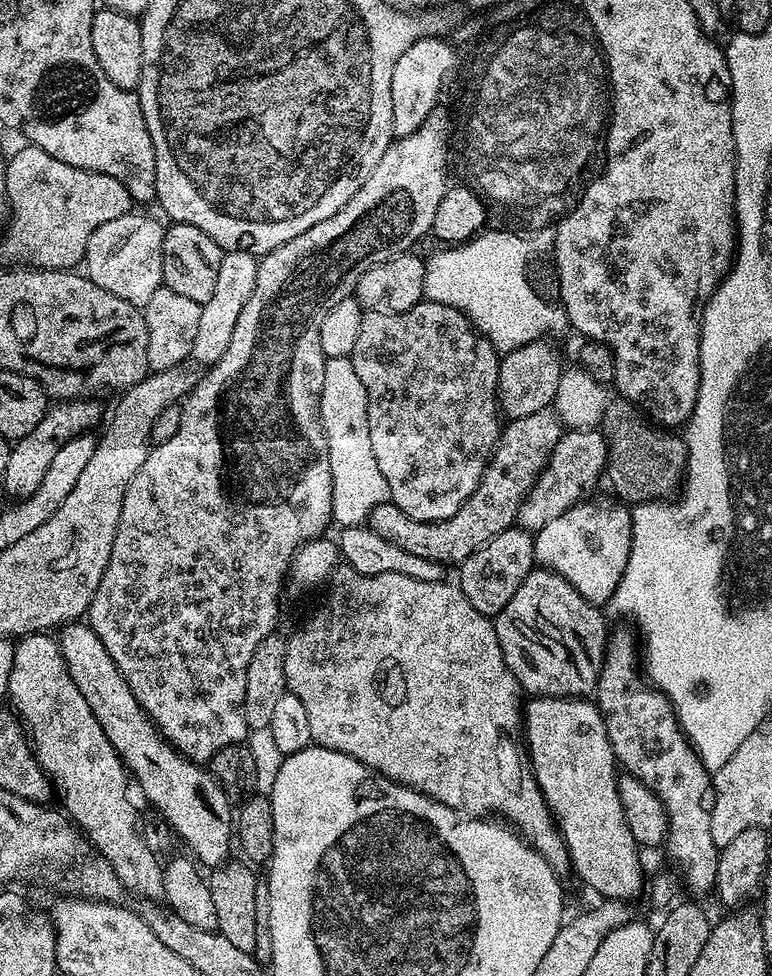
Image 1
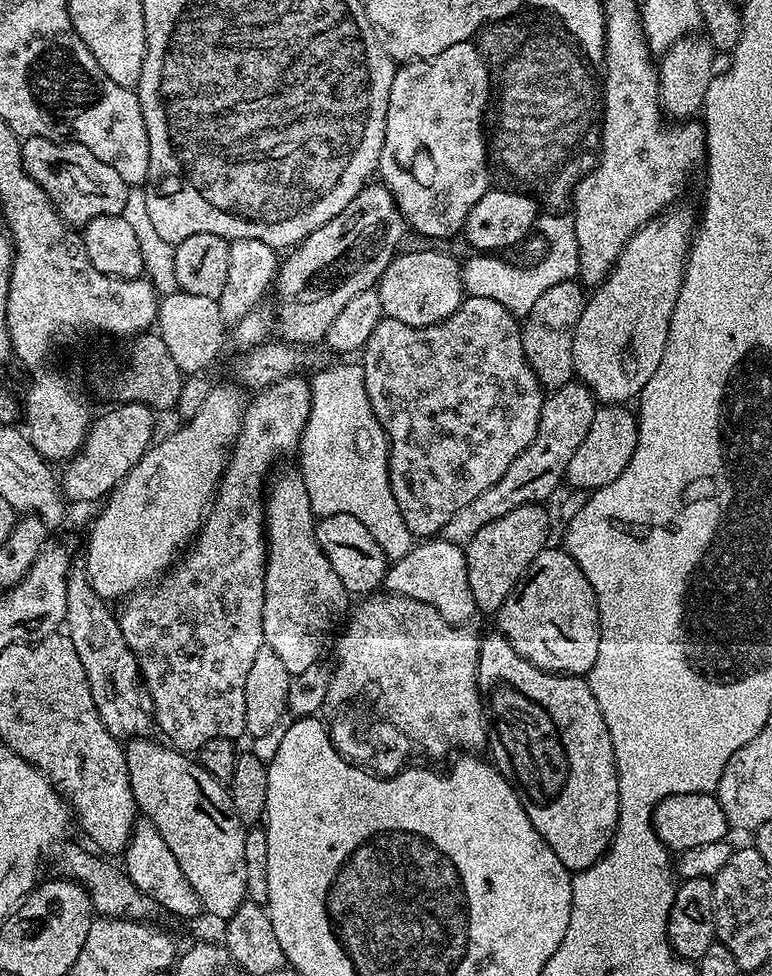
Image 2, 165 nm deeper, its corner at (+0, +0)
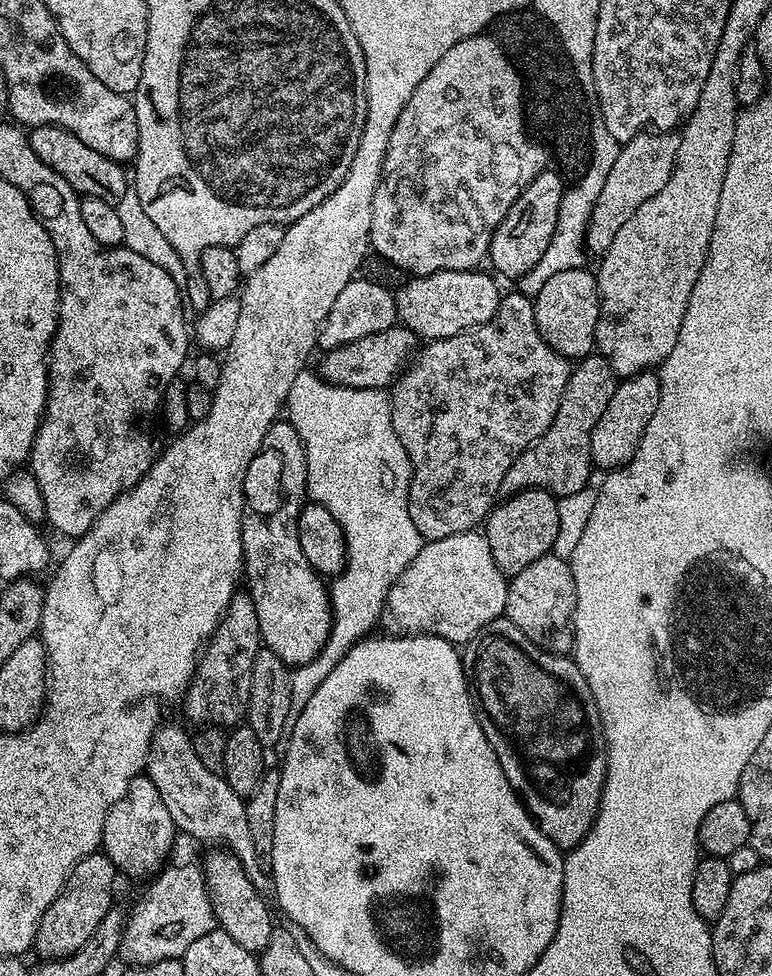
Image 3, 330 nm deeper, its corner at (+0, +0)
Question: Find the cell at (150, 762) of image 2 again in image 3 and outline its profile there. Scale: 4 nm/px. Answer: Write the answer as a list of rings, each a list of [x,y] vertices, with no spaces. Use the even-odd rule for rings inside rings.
[[[212,850],[205,860],[202,860],[204,869],[204,885],[208,888],[208,897],[212,899],[212,909],[216,915],[219,931],[230,934],[242,950],[253,954],[264,951],[266,942],[270,942],[274,931],[272,916],[268,913],[268,904],[265,897],[250,882],[242,862],[227,850]]]

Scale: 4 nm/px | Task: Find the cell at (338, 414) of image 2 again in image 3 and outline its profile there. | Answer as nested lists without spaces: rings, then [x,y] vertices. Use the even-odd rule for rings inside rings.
[[[305,370],[294,378],[294,386],[290,386],[286,420],[294,426],[294,430],[298,430],[298,438],[302,438],[306,454],[307,495],[311,503],[326,506],[326,510],[334,514],[338,526],[342,526],[344,531],[346,553],[344,568],[330,584],[332,628],[328,632],[328,641],[314,659],[291,669],[290,714],[286,718],[286,729],[291,730],[294,722],[298,722],[298,714],[302,714],[302,706],[310,702],[310,697],[314,695],[314,690],[318,690],[326,674],[338,666],[340,659],[358,641],[369,635],[372,623],[375,620],[377,623],[384,611],[394,582],[420,553],[422,538],[418,534],[418,526],[410,522],[408,509],[408,487],[412,481],[410,458],[406,454],[406,446],[402,446],[402,442],[398,442],[398,434],[394,434],[392,405],[381,389],[328,384],[315,371]]]

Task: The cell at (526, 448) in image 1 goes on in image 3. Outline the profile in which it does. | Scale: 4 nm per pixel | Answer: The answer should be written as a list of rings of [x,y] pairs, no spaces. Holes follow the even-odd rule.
[[[599,354],[585,356],[575,361],[570,378],[566,382],[566,390],[562,402],[558,406],[558,414],[554,414],[554,422],[519,456],[506,470],[506,478],[502,478],[500,492],[511,494],[524,488],[541,488],[559,498],[577,493],[586,486],[588,476],[594,469],[590,454],[590,438],[598,418],[602,418],[602,410],[606,410],[606,402],[614,398],[614,390],[618,383],[616,371]]]

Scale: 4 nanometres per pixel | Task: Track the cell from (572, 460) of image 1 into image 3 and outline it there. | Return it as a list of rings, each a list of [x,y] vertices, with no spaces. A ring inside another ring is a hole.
[[[649,370],[625,376],[617,383],[614,398],[606,402],[606,410],[602,410],[602,418],[598,418],[590,438],[592,463],[597,469],[611,470],[623,468],[627,464],[634,450],[638,450],[638,442],[650,418],[654,418],[659,397],[660,378],[655,371]]]

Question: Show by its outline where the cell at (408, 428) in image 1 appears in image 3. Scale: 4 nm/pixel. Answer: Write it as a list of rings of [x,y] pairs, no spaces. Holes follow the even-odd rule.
[[[512,290],[509,296],[508,293],[501,295],[496,317],[490,323],[479,324],[477,328],[471,328],[462,334],[454,334],[450,338],[427,341],[413,355],[408,367],[396,377],[396,383],[391,385],[390,403],[392,405],[394,434],[398,434],[398,442],[402,442],[402,446],[406,446],[406,454],[410,458],[410,466],[412,467],[412,481],[408,487],[410,522],[414,522],[414,526],[418,526],[418,534],[425,541],[441,540],[442,538],[450,538],[450,534],[462,534],[479,529],[497,503],[502,478],[506,478],[506,470],[510,470],[512,463],[539,436],[546,434],[546,430],[554,422],[554,414],[558,414],[558,406],[564,397],[566,382],[570,378],[573,365],[562,354],[554,351],[542,338],[534,318],[532,301],[533,297],[524,296],[519,290]]]

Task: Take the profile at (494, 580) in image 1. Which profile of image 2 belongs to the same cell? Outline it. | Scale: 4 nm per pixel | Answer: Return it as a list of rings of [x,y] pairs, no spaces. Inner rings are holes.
[[[543,503],[518,506],[518,510],[510,510],[510,514],[486,522],[486,526],[468,540],[464,548],[466,574],[470,578],[470,594],[474,594],[474,602],[481,613],[499,612],[510,590],[514,590],[522,574],[526,574],[526,566],[538,558],[543,548],[549,547],[548,531],[552,528],[552,520],[544,507]]]

